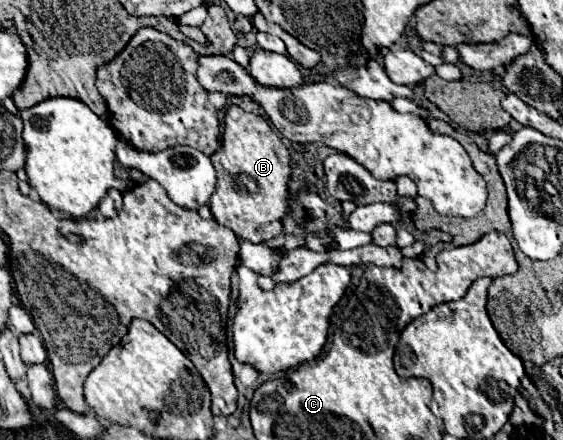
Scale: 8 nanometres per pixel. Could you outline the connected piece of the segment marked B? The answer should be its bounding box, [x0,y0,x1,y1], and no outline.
[209,106,291,244]

